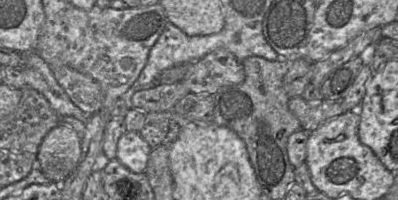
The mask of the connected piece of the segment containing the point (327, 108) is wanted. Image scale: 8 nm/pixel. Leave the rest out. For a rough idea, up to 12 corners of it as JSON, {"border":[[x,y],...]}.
{"border":[[289,100],[289,109],[308,133],[347,112],[342,101],[309,104]]}

